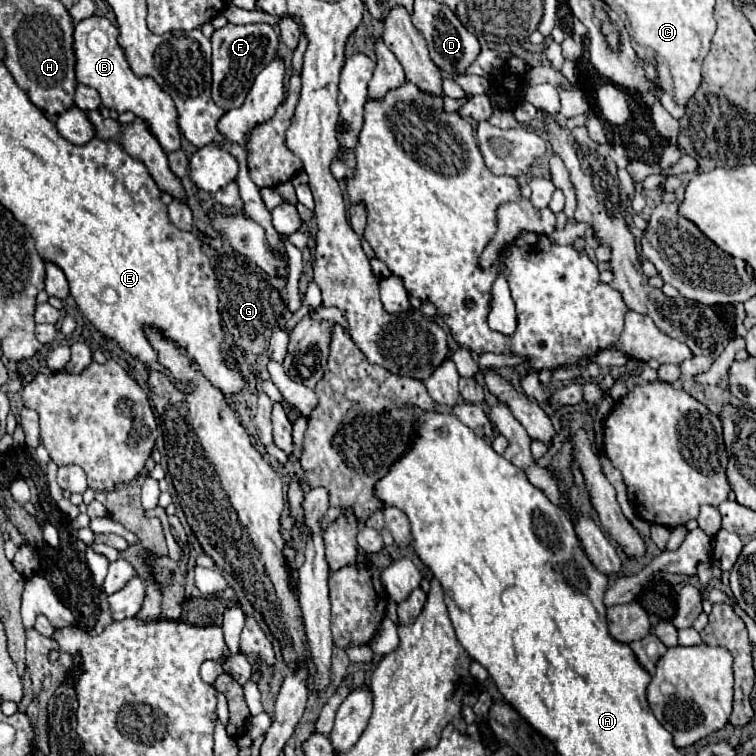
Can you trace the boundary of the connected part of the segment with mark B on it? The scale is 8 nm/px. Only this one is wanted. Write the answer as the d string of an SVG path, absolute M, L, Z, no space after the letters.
M89 17L81 23L75 23L75 55L77 55L77 81L83 85L89 85L93 89L99 91L101 95L101 105L107 109L113 109L117 113L125 113L125 111L133 111L139 119L143 119L151 131L151 135L159 141L159 145L163 147L165 153L173 153L179 149L181 145L181 131L179 131L179 123L177 123L177 109L171 101L171 97L167 97L167 93L163 93L159 89L159 85L155 85L155 81L151 81L151 77L137 77L131 73L123 49L117 43L117 27L111 25L105 17Z

